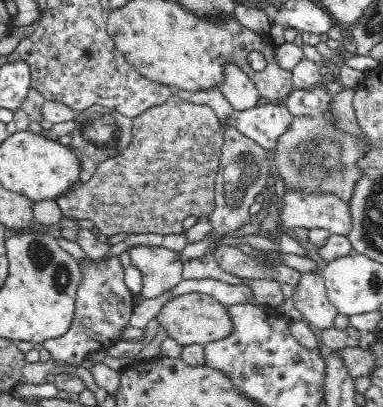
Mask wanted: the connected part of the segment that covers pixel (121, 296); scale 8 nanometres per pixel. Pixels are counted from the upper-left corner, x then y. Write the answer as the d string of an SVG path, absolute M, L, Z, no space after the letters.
M117 254L106 258L92 259L86 256L78 260L81 272L80 288L78 289L75 307L75 319L71 329L57 339L43 343L43 349L49 351L56 365L75 367L82 365L87 357L106 351L123 339L123 331L131 327L131 315L136 306L134 294L124 283L124 271L121 258Z

